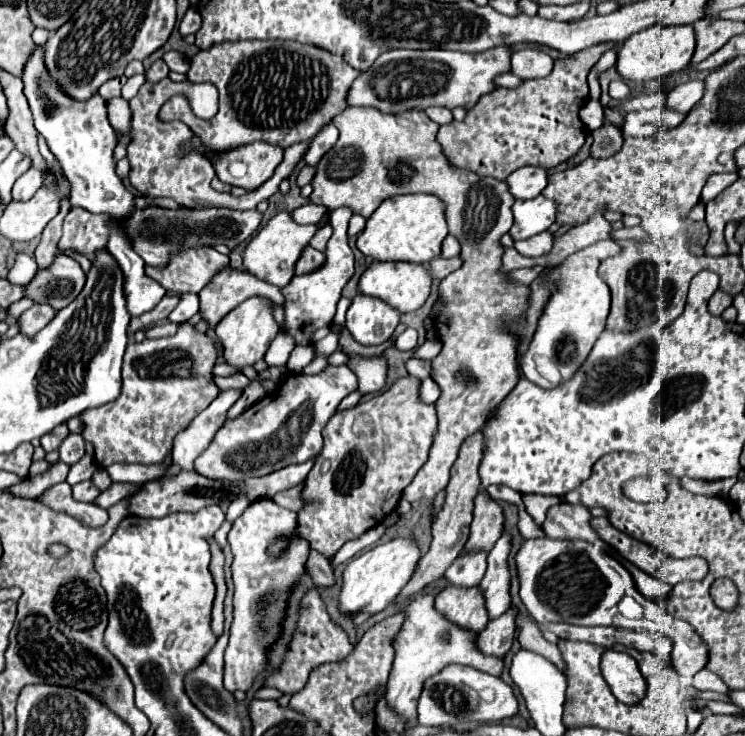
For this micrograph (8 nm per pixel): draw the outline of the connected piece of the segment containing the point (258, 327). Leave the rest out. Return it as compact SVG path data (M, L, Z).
M252 296L244 300L240 306L236 306L236 310L232 310L226 318L222 318L222 322L216 328L216 336L224 348L224 358L238 372L242 372L244 366L254 366L258 360L264 360L264 354L278 332L280 326L272 318L270 300L264 296Z

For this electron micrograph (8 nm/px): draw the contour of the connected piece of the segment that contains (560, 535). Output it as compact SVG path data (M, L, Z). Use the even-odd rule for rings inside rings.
M560 502L548 510L542 530L548 538L554 538L554 540L584 540L606 548L606 544L590 528L590 518L592 516L586 506Z

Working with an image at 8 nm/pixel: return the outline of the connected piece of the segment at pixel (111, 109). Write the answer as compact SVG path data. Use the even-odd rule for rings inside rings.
M124 98L108 100L108 114L110 114L110 122L112 122L114 130L121 135L113 153L114 159L119 161L126 157L126 148L131 140L130 108L128 108L128 102Z

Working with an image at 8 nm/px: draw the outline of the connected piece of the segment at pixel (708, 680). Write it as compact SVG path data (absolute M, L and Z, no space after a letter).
M706 668L700 670L700 672L694 676L692 684L694 684L698 690L712 690L712 692L720 692L720 694L726 694L726 692L728 692L726 684L724 684L714 672L710 672L710 670L706 670Z

